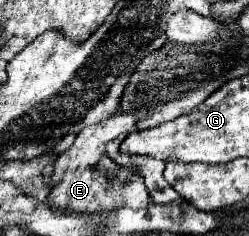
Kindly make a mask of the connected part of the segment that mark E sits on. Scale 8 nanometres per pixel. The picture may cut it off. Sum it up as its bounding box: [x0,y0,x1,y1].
[44,110,152,214]

